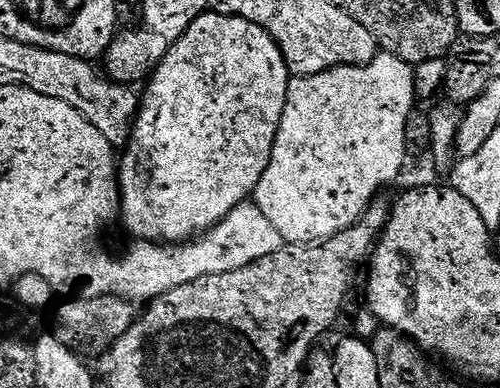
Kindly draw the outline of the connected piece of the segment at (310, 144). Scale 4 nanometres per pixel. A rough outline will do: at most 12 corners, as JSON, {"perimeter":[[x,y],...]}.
{"perimeter":[[413,64],[289,78],[254,202],[320,243],[400,175]]}

